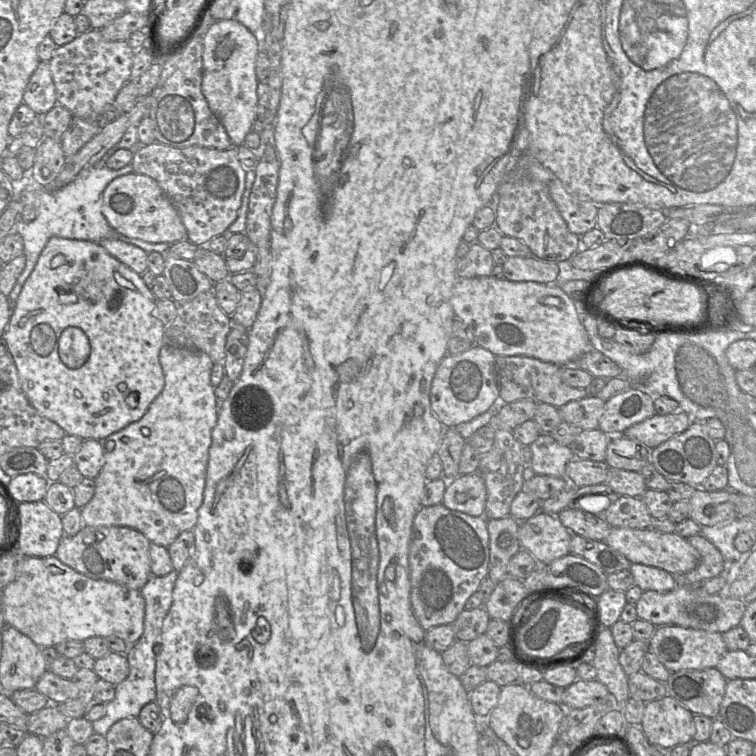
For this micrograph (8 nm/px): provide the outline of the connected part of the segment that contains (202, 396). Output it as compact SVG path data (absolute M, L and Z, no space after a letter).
M164 345L159 355L160 364L164 373L165 386L160 395L152 402L143 417L125 428L109 435L103 442L104 465L99 474L94 478L95 492L92 499L80 508L81 517L85 526L127 526L144 534L150 542L168 547L178 535L186 530L193 530L198 518L198 509L203 502L203 494L206 480L209 448L212 440L212 430L217 423L218 403L211 384L211 371L214 363L203 352Z

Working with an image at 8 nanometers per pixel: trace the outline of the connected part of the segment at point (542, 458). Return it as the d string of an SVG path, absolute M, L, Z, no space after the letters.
M541 433L529 447L535 475L565 478L566 465L575 458L569 446L559 444L549 433Z

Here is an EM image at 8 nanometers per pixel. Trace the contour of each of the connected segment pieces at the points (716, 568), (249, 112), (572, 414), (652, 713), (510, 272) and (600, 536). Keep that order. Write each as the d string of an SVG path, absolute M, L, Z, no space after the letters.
M702 534L688 538L700 554L699 564L695 569L676 576L677 585L690 586L694 582L719 576L725 570L725 559L717 547Z
M235 18L230 20L217 20L204 36L203 51L203 79L202 92L208 105L224 126L232 143L232 148L243 145L246 135L252 130L258 105L255 64L256 57L261 51L259 35L249 31Z
M587 396L570 401L558 408L563 422L580 427L582 430L596 429L605 409L604 400Z
M666 695L645 705L642 729L650 744L664 748L693 741L694 714L674 698Z
M507 257L502 265L504 278L515 282L556 283L559 274L556 262L548 262L537 257Z
M573 506L566 507L557 516L572 534L592 540L604 541L611 528L601 514L593 514Z

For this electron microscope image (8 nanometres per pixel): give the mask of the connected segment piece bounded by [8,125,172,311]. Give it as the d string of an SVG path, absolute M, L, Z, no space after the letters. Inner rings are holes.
M133 125L129 127L120 142L105 154L100 163L85 169L76 180L59 190L50 190L45 187L35 186L32 180L32 169L25 171L23 179L20 182L16 182L15 199L22 204L23 208L34 207L36 210L36 219L32 222L19 220L14 226L13 232L18 233L24 241L26 264L15 286L8 295L9 304L13 311L26 280L36 266L41 252L52 237L86 240L97 243L103 239L118 239L133 244L148 254L150 252L160 252L163 254L172 247L172 243L149 243L122 235L110 226L102 213L102 197L108 184L117 177L133 172L132 164L119 170L112 170L106 166L106 160L119 149L129 149L135 146L137 149L139 146L142 146L140 143L137 143L139 143L138 126Z

